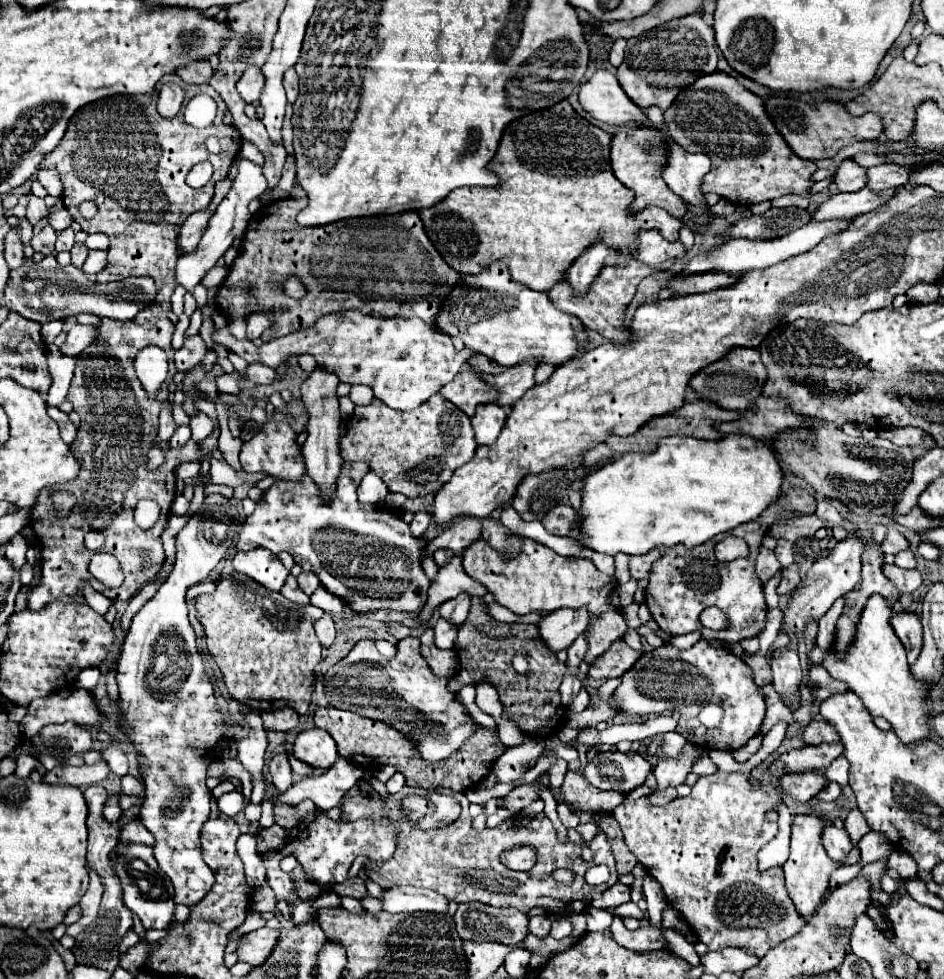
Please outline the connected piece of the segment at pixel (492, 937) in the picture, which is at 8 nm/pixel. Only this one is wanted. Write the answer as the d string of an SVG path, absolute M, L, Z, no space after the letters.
M462 902L454 914L462 940L502 942L516 946L528 934L528 916L514 908L494 908L482 902Z

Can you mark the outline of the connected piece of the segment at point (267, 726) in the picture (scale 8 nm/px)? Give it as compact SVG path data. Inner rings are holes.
M282 708L282 710L262 712L262 720L264 720L264 730L288 732L296 728L296 710Z

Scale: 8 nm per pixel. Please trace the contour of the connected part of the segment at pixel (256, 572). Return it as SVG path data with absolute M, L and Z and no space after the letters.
M262 548L250 552L238 552L232 558L232 568L234 572L246 574L248 578L256 580L268 590L280 590L288 576L288 570L282 566L276 554Z

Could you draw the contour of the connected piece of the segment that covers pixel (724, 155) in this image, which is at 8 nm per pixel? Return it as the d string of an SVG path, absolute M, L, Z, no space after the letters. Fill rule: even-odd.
M744 86L740 92L730 94L730 92L720 92L720 90L696 90L696 88L684 88L682 94L674 100L674 104L664 112L666 118L666 128L674 140L690 152L704 152L712 160L712 170L706 174L702 180L702 190L714 192L714 194L730 194L722 196L738 206L750 206L762 200L774 200L784 194L804 194L808 196L808 188L812 184L810 176L816 170L816 162L802 160L798 158L782 140L774 124L770 122L762 98L758 98L754 92L746 90Z

